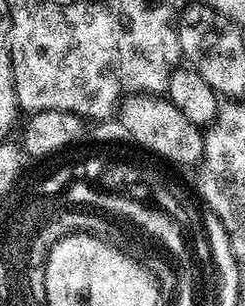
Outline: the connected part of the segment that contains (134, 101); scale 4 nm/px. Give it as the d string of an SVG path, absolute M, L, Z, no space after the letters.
M133 92L121 99L119 103L119 118L121 114L121 126L142 146L169 162L178 162L181 166L192 167L201 161L203 152L202 127L197 126L168 97L158 96L153 92Z

